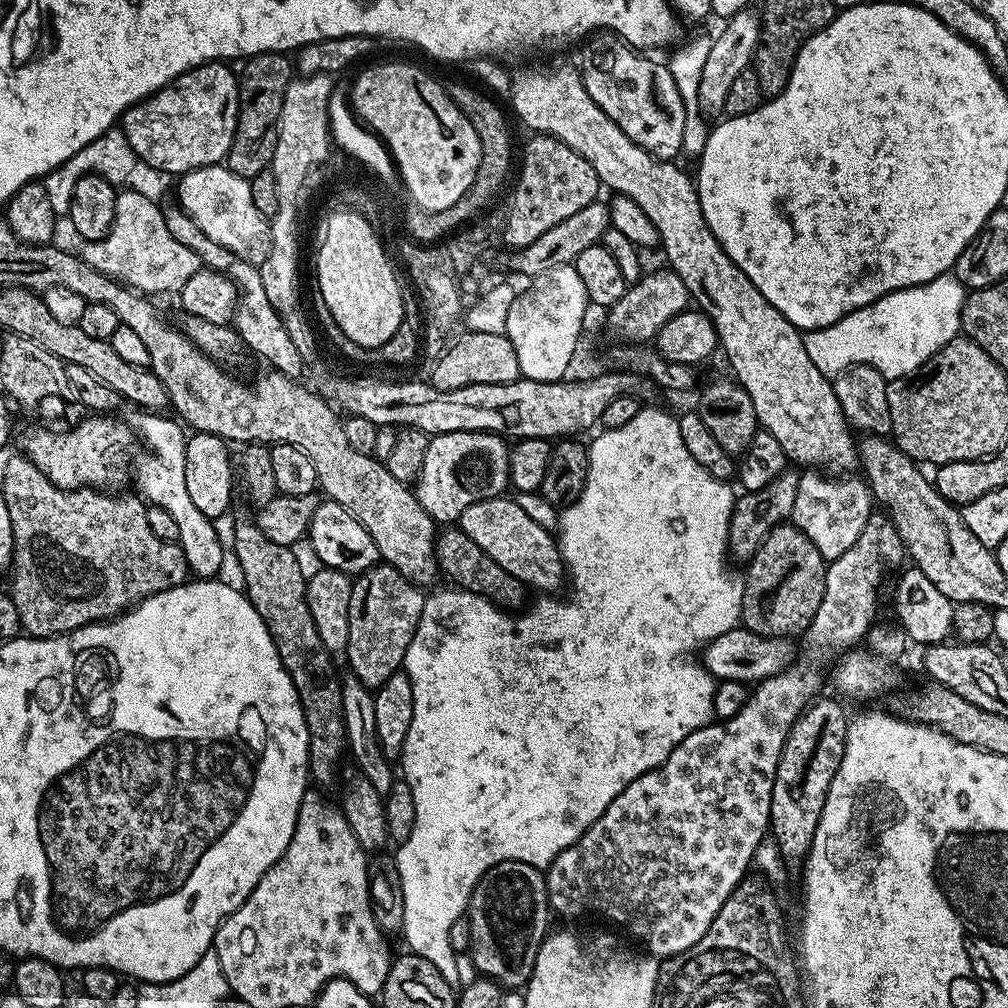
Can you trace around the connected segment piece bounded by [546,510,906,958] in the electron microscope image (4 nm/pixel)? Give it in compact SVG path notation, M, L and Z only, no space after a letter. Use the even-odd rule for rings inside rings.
M873 511L858 542L827 565L826 586L818 614L814 614L812 625L802 636L802 640L813 648L812 656L804 656L801 660L799 657L785 672L759 681L746 706L742 706L734 718L713 722L694 730L694 734L686 734L686 738L670 750L666 763L634 778L634 782L606 806L603 814L548 865L549 909L560 916L597 912L610 923L637 936L645 944L641 945L657 958L690 950L690 946L706 934L726 898L730 898L741 880L749 875L748 867L753 867L756 852L769 835L774 774L794 722L821 695L824 676L819 672L820 659L831 652L843 654L855 649L865 639L868 628L878 616L876 603L880 600L884 571L895 564L903 565L905 560L904 544L892 522L885 513Z

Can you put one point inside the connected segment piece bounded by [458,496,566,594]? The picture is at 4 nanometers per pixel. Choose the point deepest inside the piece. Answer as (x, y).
(530, 552)

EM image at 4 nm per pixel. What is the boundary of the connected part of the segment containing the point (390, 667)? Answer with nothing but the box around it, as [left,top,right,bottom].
[346,562,426,689]

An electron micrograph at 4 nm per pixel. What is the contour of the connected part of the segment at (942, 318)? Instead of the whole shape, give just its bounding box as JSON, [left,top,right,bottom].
[803,274,966,381]

